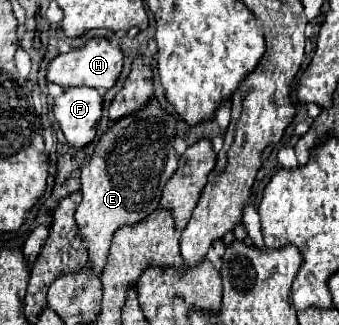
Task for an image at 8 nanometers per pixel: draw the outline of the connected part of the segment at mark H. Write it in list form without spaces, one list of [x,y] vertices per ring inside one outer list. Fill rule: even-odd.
[[[92,39],[80,49],[72,49],[70,53],[58,55],[48,67],[48,81],[56,83],[64,89],[70,87],[92,87],[92,89],[112,89],[116,79],[120,77],[124,67],[124,55],[118,47],[114,47],[108,39]]]

